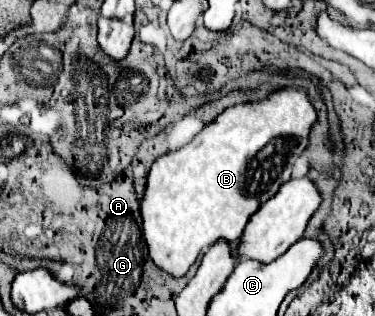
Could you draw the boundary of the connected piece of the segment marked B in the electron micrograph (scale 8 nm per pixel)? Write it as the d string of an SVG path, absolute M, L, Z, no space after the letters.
M303 87L273 89L265 99L247 101L227 107L215 121L211 121L191 143L155 159L147 191L141 203L143 233L155 265L173 277L181 277L199 257L205 245L217 239L239 239L251 215L275 195L275 191L291 179L291 171L299 155L309 145L311 127L317 121L317 111Z

